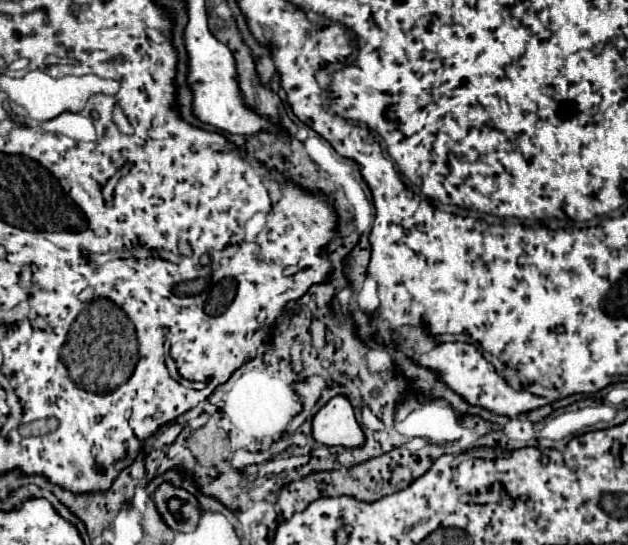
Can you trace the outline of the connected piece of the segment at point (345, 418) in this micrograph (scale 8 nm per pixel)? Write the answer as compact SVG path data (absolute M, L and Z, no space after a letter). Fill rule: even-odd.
M343 396L331 398L329 404L325 408L321 408L319 416L317 416L317 422L313 416L313 426L323 428L323 430L335 430L335 436L313 436L317 442L321 442L325 446L343 446L343 448L359 448L365 442L365 434L353 416L353 408L351 408L349 400L345 400Z

